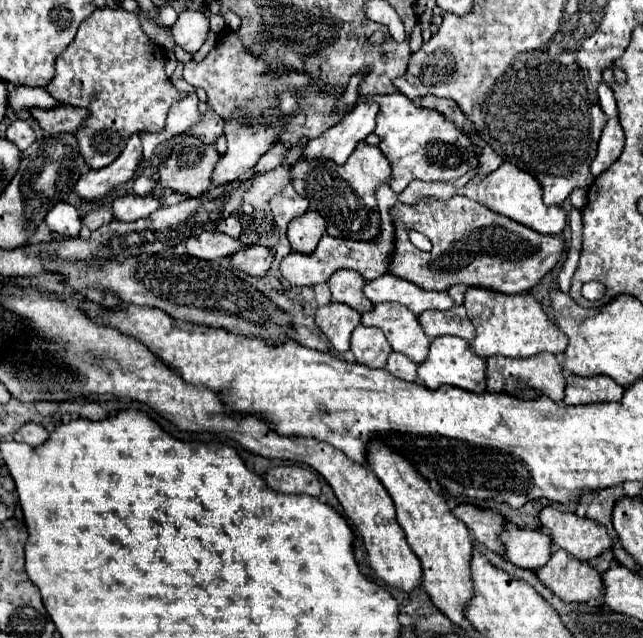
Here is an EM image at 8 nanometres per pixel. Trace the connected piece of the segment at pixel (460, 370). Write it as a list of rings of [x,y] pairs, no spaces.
[[[440,336],[430,344],[428,358],[418,366],[418,376],[424,386],[430,390],[438,390],[440,386],[456,386],[468,392],[486,392],[486,360],[478,358],[470,342],[458,336]]]

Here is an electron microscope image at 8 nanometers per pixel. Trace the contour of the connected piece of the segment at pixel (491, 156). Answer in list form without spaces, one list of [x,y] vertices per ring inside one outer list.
[[[486,146],[484,152],[482,152],[482,156],[480,156],[480,174],[474,180],[476,182],[482,180],[486,174],[490,174],[492,170],[496,170],[500,164],[502,164],[502,158],[496,152],[492,152],[490,146]]]

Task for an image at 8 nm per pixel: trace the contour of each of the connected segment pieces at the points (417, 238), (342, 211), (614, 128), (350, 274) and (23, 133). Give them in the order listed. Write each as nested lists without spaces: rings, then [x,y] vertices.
[[[408,230],[409,238],[412,244],[416,246],[418,249],[429,252],[432,249],[432,244],[426,236],[423,234],[420,234],[419,232],[416,232],[414,230]]]
[[[360,142],[350,154],[344,166],[336,166],[328,160],[298,160],[292,170],[292,186],[296,192],[310,200],[310,208],[318,210],[326,220],[326,232],[336,238],[348,238],[358,242],[370,242],[380,234],[380,216],[376,190],[390,182],[390,166],[384,154],[376,146]]]
[[[610,118],[608,124],[602,130],[602,138],[598,142],[598,156],[592,162],[592,174],[600,176],[604,170],[610,168],[614,160],[618,160],[618,154],[624,148],[624,132],[618,122],[618,118]]]
[[[338,270],[332,274],[328,284],[332,292],[332,302],[348,304],[360,314],[370,312],[374,308],[374,304],[364,296],[366,280],[356,270]]]
[[[14,120],[14,122],[8,126],[6,138],[8,138],[12,144],[16,144],[18,150],[26,150],[26,148],[30,148],[30,146],[36,142],[34,130],[32,130],[26,122],[22,122],[22,120]]]

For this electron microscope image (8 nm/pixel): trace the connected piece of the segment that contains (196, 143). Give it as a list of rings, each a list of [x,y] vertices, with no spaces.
[[[186,136],[160,162],[160,184],[174,192],[200,196],[204,190],[212,186],[210,176],[218,160],[220,154],[214,150],[214,146],[206,146],[198,138]]]

